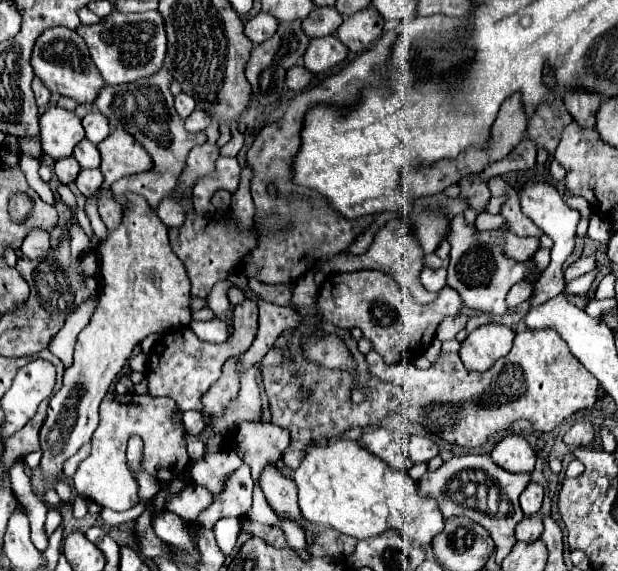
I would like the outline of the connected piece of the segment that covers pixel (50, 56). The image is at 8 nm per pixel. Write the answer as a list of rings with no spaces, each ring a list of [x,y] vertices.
[[[50,28],[42,36],[38,36],[34,44],[32,64],[34,74],[46,84],[50,92],[74,98],[78,104],[94,104],[98,92],[106,86],[102,74],[98,72],[98,68],[94,68],[94,62],[90,60],[90,50],[86,48],[86,42],[78,36],[78,32],[70,28]]]

